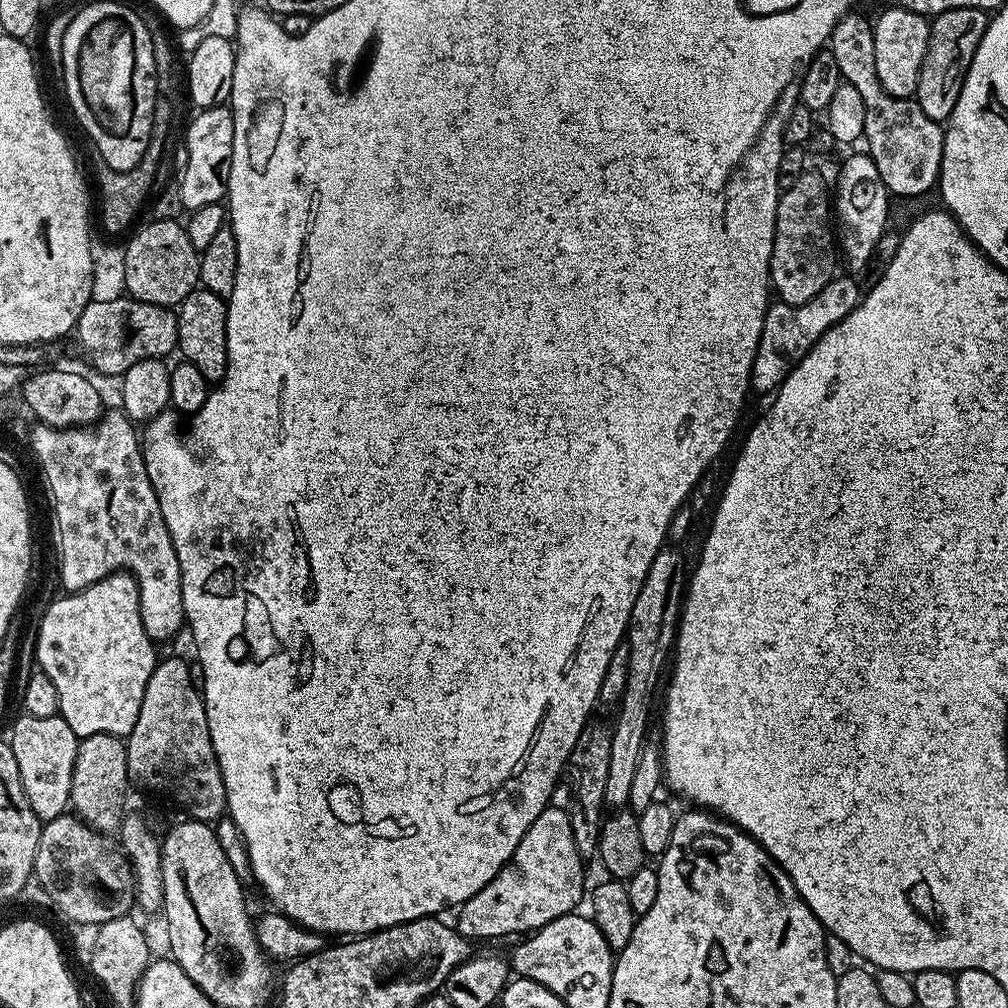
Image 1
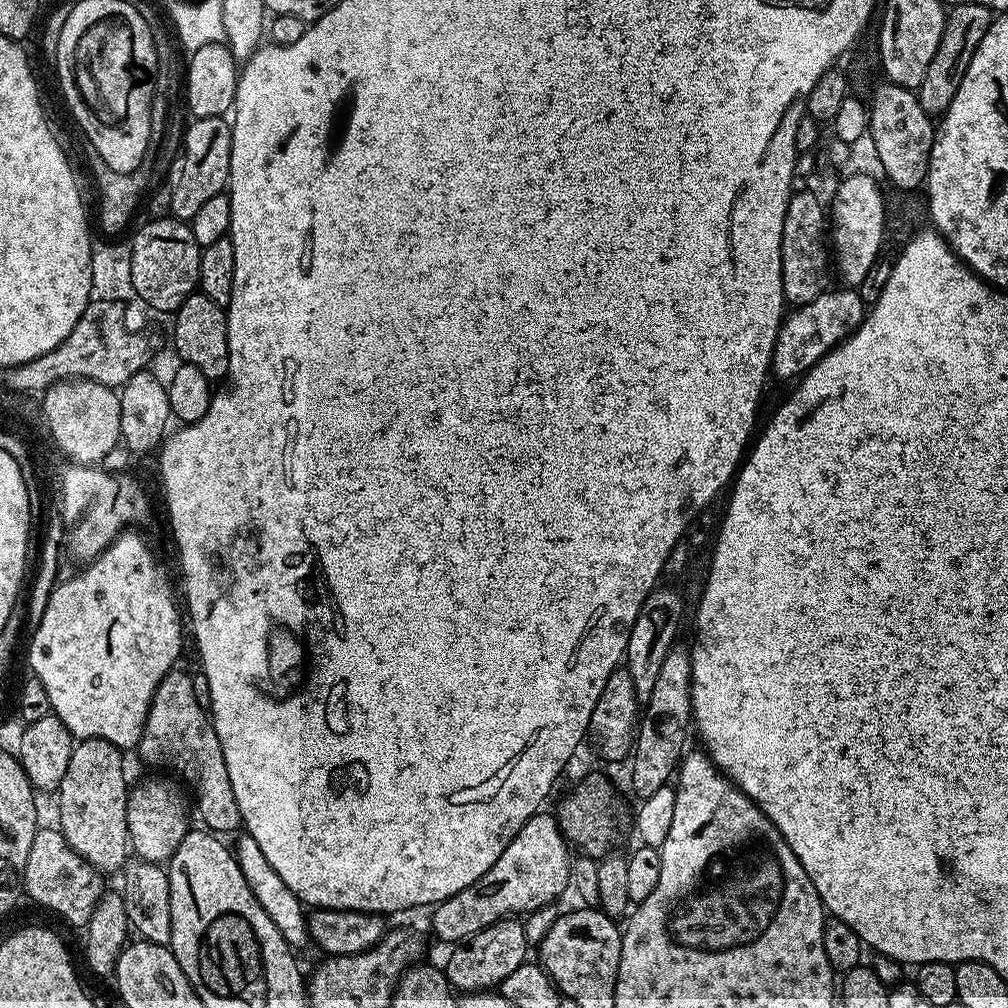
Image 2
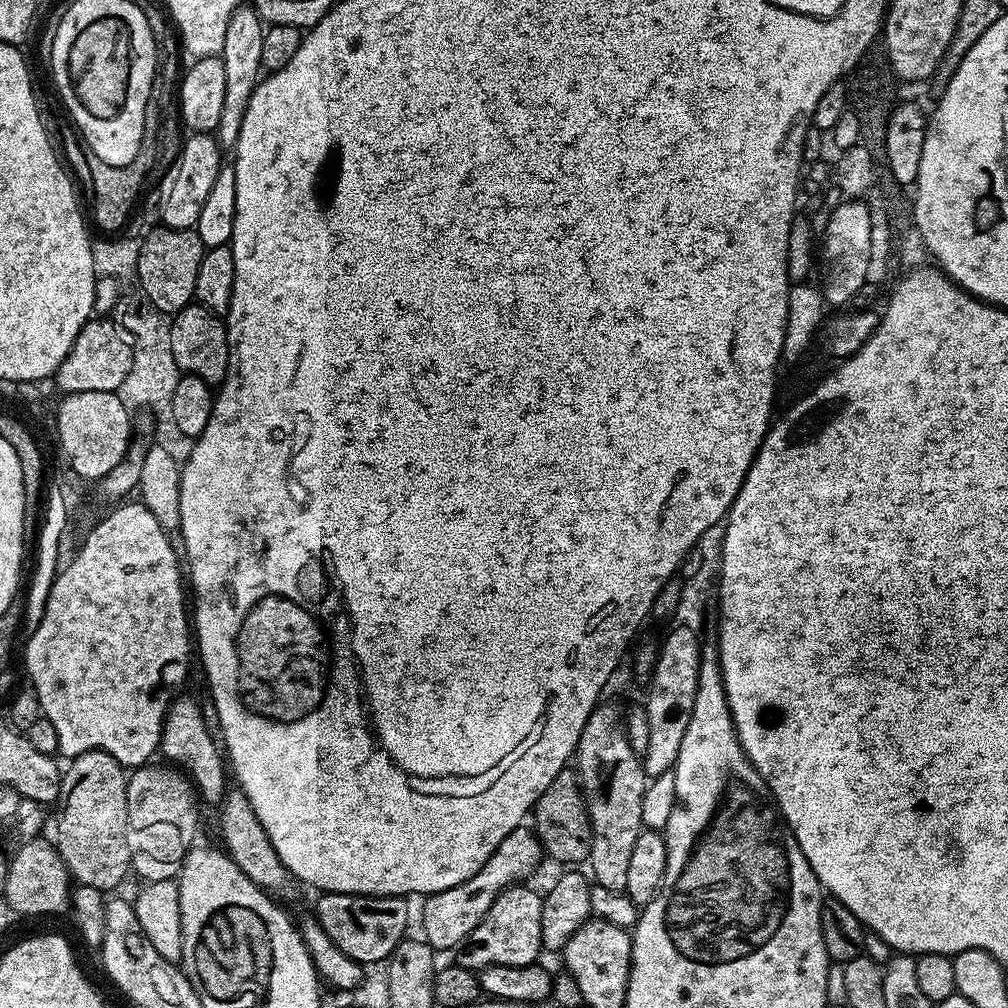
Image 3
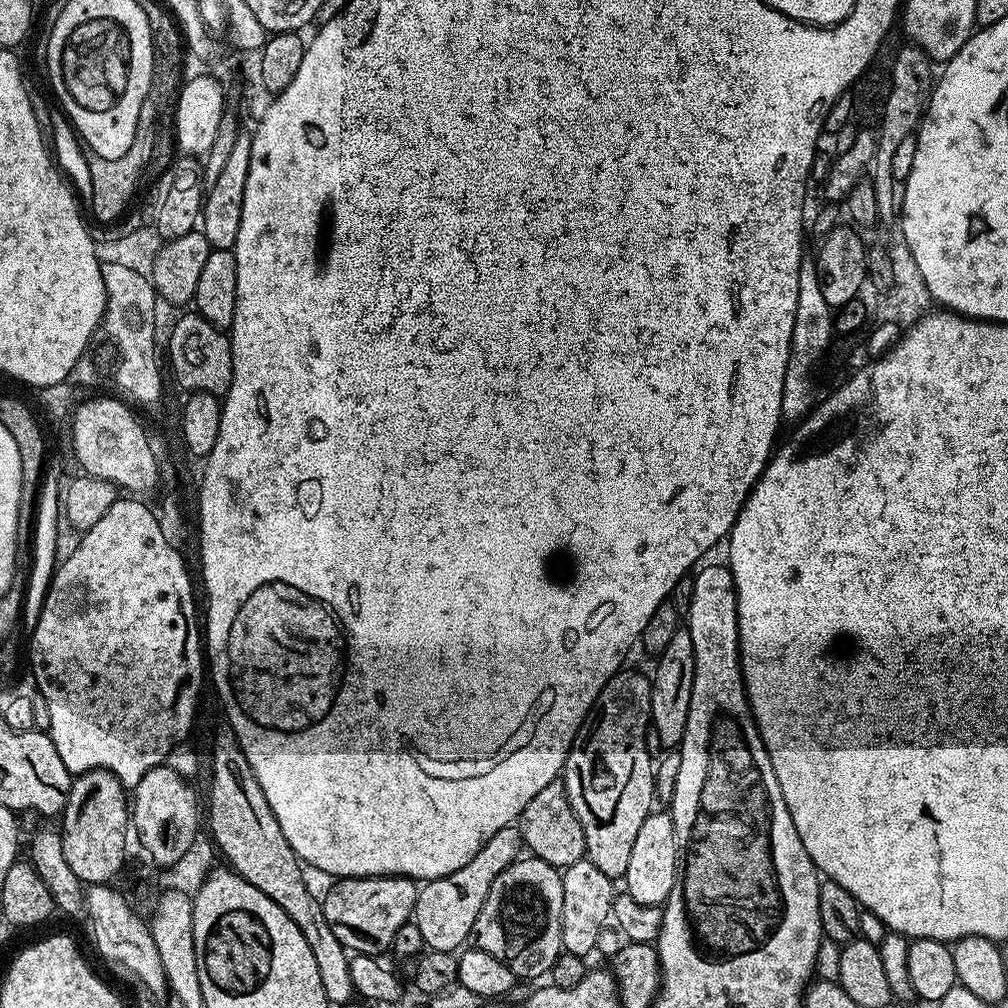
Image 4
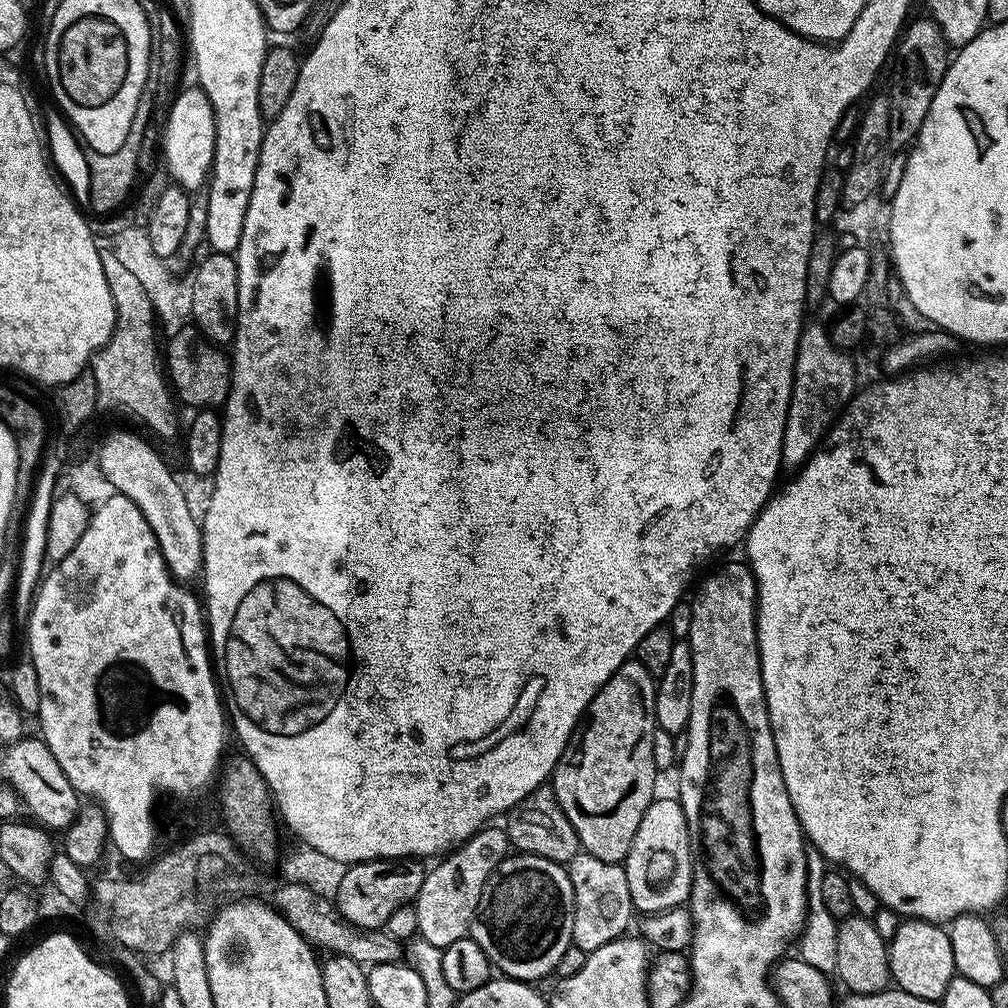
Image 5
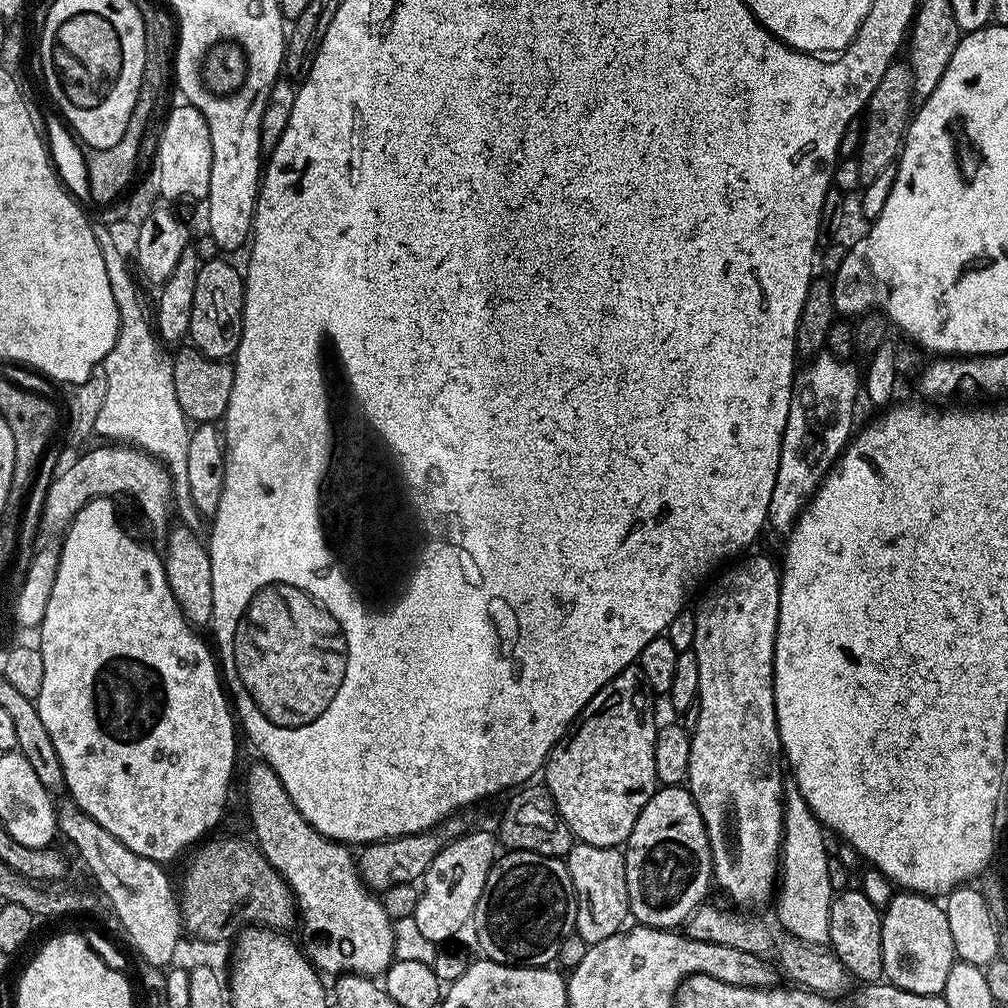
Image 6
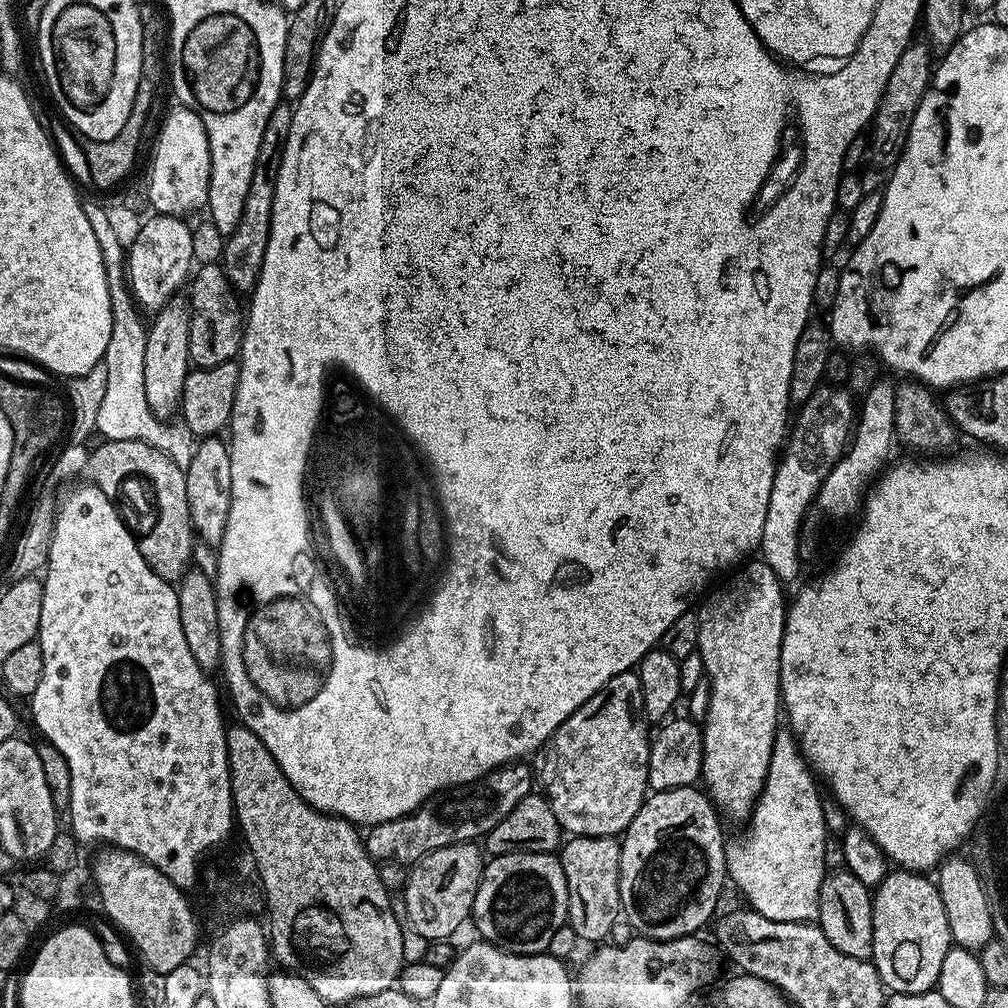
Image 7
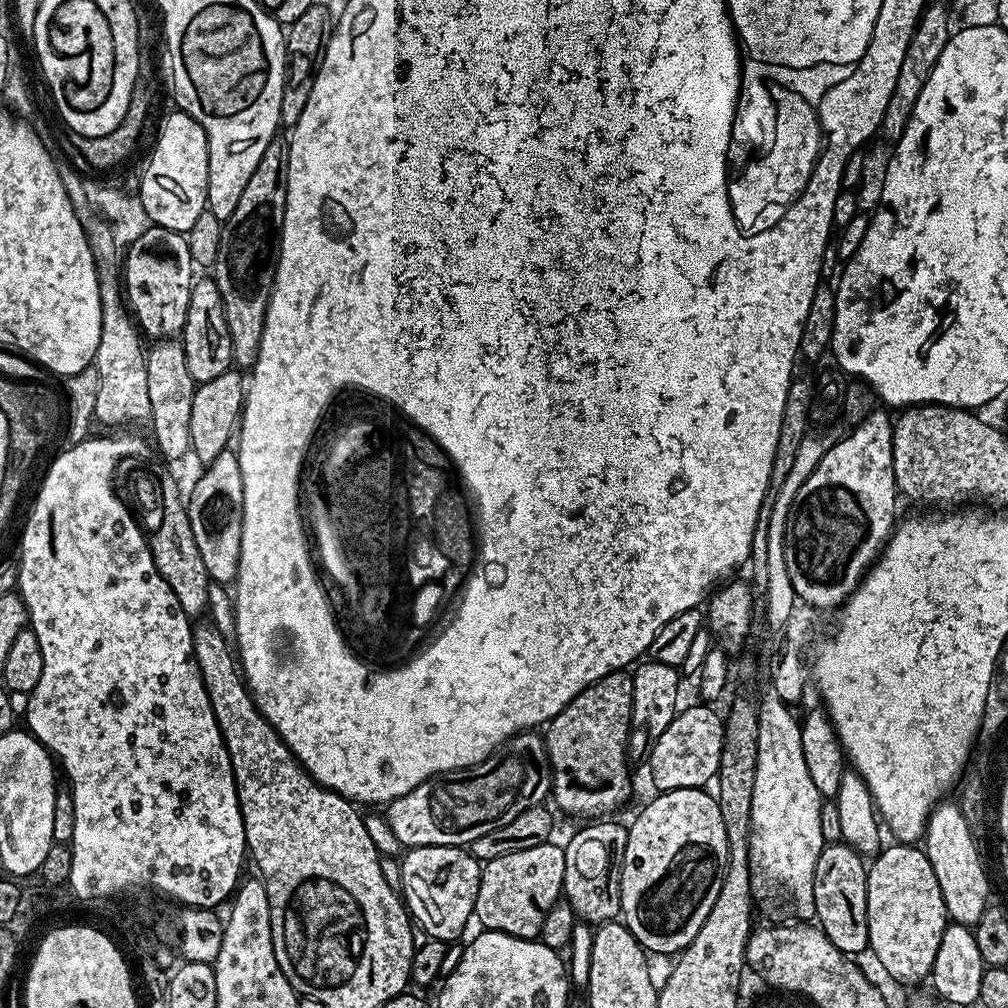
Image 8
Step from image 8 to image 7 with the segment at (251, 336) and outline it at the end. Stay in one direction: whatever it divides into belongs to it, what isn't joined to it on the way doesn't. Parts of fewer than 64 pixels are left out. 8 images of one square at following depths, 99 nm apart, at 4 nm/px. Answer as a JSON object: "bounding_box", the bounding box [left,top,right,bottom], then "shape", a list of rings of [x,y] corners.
{"bounding_box":[222,102,293,294],"shape":[[[281,102],[270,114],[266,130],[262,130],[262,146],[258,146],[258,158],[254,166],[254,178],[250,178],[250,194],[246,194],[246,206],[238,226],[224,241],[222,267],[226,278],[237,293],[248,294],[256,287],[262,262],[266,258],[266,246],[270,238],[270,222],[274,210],[274,190],[278,182],[278,170],[286,150],[286,138],[290,138],[293,105]]]}

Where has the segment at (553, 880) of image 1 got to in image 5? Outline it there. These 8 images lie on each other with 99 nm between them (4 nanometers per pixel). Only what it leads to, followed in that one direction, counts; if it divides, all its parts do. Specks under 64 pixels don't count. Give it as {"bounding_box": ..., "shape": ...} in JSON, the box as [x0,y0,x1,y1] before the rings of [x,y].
{"bounding_box":[414,827,510,949],"shape":[[[492,827],[481,828],[425,871],[422,890],[414,903],[419,939],[430,942],[431,946],[446,949],[450,942],[458,942],[469,935],[470,925],[476,918],[478,898],[482,898],[486,882],[510,852],[507,831],[503,827]]]}

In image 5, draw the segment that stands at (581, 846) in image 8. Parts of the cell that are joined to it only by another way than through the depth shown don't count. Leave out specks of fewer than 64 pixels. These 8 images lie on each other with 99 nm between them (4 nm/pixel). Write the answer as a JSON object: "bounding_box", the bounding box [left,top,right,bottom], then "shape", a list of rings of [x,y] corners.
{"bounding_box":[566,852,634,953],"shape":[[[581,852],[566,866],[568,877],[574,886],[575,916],[572,940],[586,953],[593,952],[606,942],[619,939],[634,916],[629,882],[626,880],[623,865],[606,863]]]}

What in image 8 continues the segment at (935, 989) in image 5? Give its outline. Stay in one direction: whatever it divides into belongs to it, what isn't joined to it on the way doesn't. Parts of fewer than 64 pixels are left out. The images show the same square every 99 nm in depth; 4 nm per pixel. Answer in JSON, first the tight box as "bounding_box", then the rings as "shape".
{"bounding_box":[866,842,950,984],"shape":[[[892,842],[889,848],[881,847],[875,853],[867,869],[866,918],[871,955],[876,955],[877,962],[904,984],[927,981],[934,958],[938,958],[938,946],[942,946],[942,934],[950,923],[942,886],[934,878],[927,852],[916,844]]]}

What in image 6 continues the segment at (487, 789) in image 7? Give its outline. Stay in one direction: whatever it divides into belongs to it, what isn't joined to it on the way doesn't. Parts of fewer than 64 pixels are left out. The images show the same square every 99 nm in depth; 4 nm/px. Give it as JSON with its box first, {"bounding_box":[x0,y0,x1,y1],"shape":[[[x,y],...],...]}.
{"bounding_box":[358,814,470,894],"shape":[[[453,814],[444,817],[442,829],[430,832],[419,832],[409,836],[399,836],[393,840],[380,840],[377,844],[369,844],[363,849],[364,853],[359,853],[358,867],[360,876],[364,879],[364,885],[372,889],[377,894],[383,894],[388,889],[399,884],[411,884],[419,881],[424,875],[424,871],[430,866],[432,859],[438,852],[444,849],[446,841],[455,840],[457,836],[463,836],[469,831],[470,824],[464,814]]]}

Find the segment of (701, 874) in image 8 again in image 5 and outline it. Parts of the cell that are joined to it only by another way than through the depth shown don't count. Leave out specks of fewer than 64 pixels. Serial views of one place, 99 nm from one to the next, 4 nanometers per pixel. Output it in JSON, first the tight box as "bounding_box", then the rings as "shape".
{"bounding_box":[622,799,693,914],"shape":[[[654,799],[642,815],[629,854],[622,863],[633,909],[640,914],[651,914],[681,907],[692,893],[693,863],[686,814],[679,799]]]}

